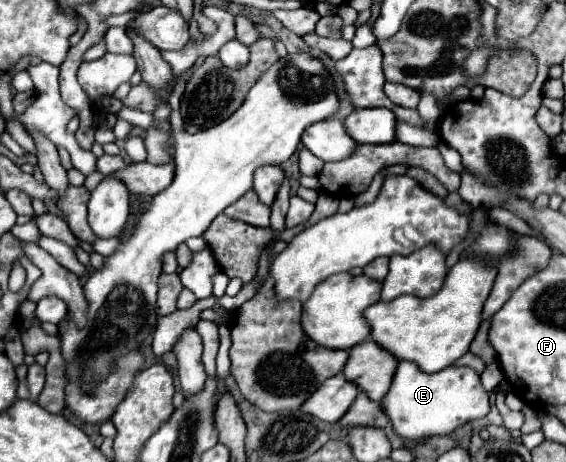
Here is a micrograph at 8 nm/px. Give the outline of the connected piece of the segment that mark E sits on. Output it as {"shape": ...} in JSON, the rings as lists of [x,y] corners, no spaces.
{"shape":[[[400,362],[386,396],[380,402],[384,414],[392,422],[394,434],[404,440],[426,440],[432,436],[448,436],[456,428],[484,418],[490,412],[488,392],[480,384],[480,376],[470,368],[440,370],[436,374],[422,372],[414,362]]]}

